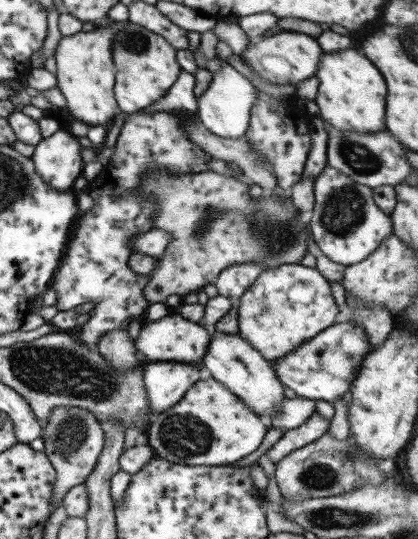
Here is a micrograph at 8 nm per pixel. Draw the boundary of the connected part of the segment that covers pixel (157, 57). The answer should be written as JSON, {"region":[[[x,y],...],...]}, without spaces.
{"region":[[[128,22],[124,30],[118,29],[112,41],[112,62],[117,70],[114,98],[121,112],[143,110],[168,92],[181,72],[176,53],[176,48],[163,36],[140,25]]]}

